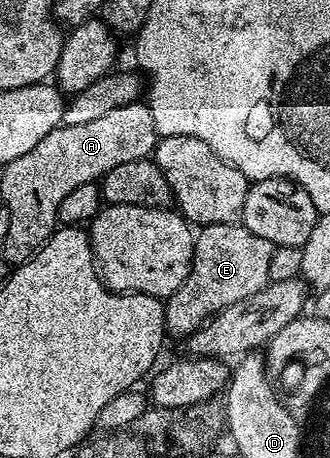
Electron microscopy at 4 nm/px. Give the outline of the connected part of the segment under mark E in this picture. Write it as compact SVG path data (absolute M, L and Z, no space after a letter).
M230 222L229 224L213 224L212 226L204 226L195 235L195 251L193 252L193 260L189 268L189 276L185 276L185 284L181 284L181 288L177 288L177 292L173 292L165 299L163 308L163 324L168 335L180 334L186 336L193 333L194 330L199 329L204 322L222 312L225 308L229 308L229 304L237 304L237 300L245 300L245 296L253 296L253 292L261 292L261 288L267 285L269 276L269 260L273 260L273 252L276 246L269 240L261 240L261 236L253 236L253 232L249 232L242 224Z

